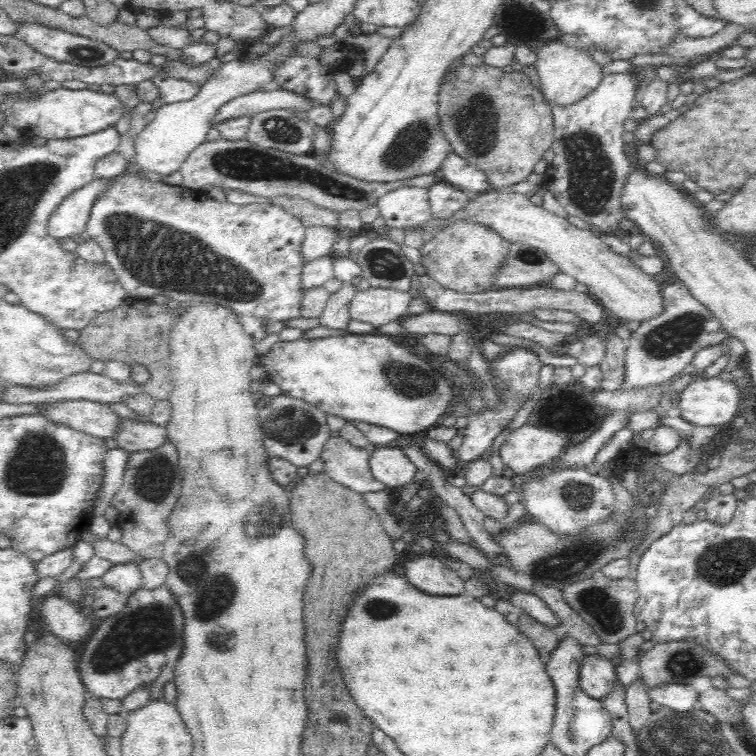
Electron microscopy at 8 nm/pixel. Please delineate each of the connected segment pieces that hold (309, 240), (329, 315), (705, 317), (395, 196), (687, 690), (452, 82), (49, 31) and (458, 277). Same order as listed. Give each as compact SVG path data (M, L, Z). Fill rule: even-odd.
M314 225L305 230L304 240L302 240L302 257L304 262L310 262L312 259L324 256L335 255L332 248L336 240L340 238L340 232L337 228Z
M347 283L331 294L325 309L319 316L320 325L330 329L347 331L348 322L351 320L348 306L350 306L357 290L358 286Z
M673 278L662 284L661 293L664 312L654 320L640 323L628 341L626 376L621 384L624 390L660 387L664 382L673 381L693 362L701 349L721 345L728 338L720 321L692 296L680 279Z
M402 185L379 198L377 206L379 215L390 229L414 228L432 217L428 189L425 187Z
M662 684L648 692L651 701L676 712L688 712L698 707L698 694L691 684Z
M486 63L481 66L460 65L455 71L450 71L444 78L438 93L437 115L440 121L440 128L446 136L446 141L450 144L452 152L461 156L468 164L479 168L486 174L488 183L492 189L504 189L512 184L518 184L526 180L531 172L534 172L535 164L542 160L544 153L551 149L554 138L554 119L552 119L552 111L549 104L545 101L543 94L536 86L532 85L528 75L524 72L513 71L506 73L501 68L488 66Z
M32 21L15 23L15 25L17 27L16 32L13 34L14 38L29 44L36 52L42 54L42 56L47 56L58 62L96 68L97 66L110 64L120 56L120 53L117 50L114 50L114 48L99 40L72 34L58 27L46 25L44 23L34 23Z
M462 219L460 222L450 223L434 233L433 238L420 246L420 265L424 272L432 280L435 280L440 286L452 289L456 292L473 293L480 291L494 290L493 280L498 267L504 262L511 243L504 240L496 230L476 223L468 219Z

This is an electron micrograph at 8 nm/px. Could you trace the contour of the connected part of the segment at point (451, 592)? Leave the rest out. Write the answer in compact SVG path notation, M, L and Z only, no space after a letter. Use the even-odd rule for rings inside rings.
M420 553L419 558L416 558L416 560L405 562L403 572L404 577L406 577L406 580L408 580L412 586L429 595L456 596L465 589L464 580L462 580L452 568L446 567L446 565L442 563L440 556L434 553Z

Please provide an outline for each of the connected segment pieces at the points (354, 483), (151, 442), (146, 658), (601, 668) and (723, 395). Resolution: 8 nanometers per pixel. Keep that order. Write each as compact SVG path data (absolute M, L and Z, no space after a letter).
M337 436L326 440L320 457L324 460L324 471L333 482L362 495L366 492L384 491L387 488L371 474L370 455L368 450L356 448Z
M121 418L113 439L120 448L129 453L143 450L153 451L164 444L167 439L167 429L150 422Z
M166 584L152 590L141 587L127 597L126 604L120 613L102 619L90 635L84 650L78 655L79 675L82 677L88 697L100 699L122 700L136 688L153 683L166 667L174 667L182 656L184 648L184 615L176 597Z
M584 655L578 673L580 688L599 701L616 680L615 663L604 656Z
M699 375L684 390L679 392L680 398L676 406L682 420L698 427L722 426L732 423L740 410L743 399L740 386L736 381L722 380L720 376L701 378Z

